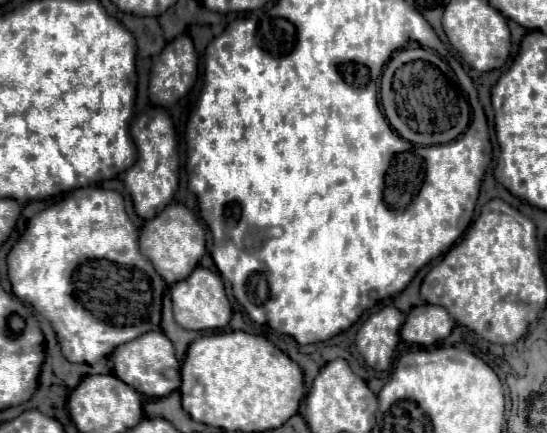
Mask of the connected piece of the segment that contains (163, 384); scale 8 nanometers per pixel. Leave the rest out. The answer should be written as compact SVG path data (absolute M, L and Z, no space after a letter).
M148 331L132 343L120 345L114 355L114 375L146 397L166 397L180 387L180 363L174 355L172 341L162 331Z

